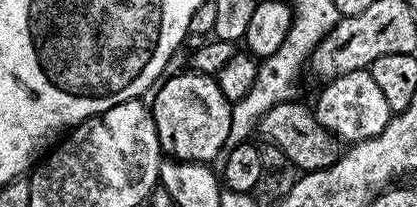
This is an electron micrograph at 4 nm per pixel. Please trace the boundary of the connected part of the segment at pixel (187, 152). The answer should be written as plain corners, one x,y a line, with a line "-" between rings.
186,72
170,81
162,80
156,90
156,97
151,101
161,151
166,158
174,161
209,163
214,160
212,157
220,158
230,144
229,132
233,129
234,106
223,95
223,91
219,91
212,76

